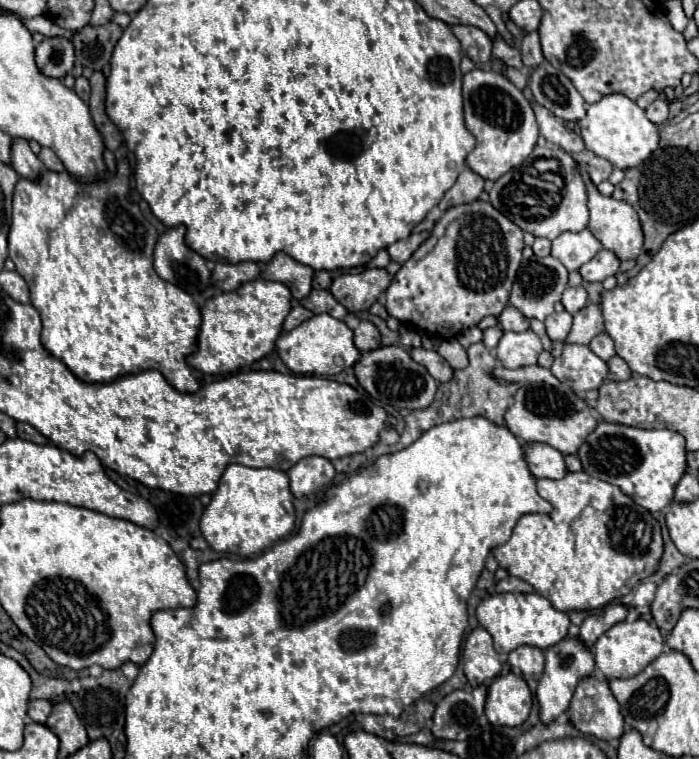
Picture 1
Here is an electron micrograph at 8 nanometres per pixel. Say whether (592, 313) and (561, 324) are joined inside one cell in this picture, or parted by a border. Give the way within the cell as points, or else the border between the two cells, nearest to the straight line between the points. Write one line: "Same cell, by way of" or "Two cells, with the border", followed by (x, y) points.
Two cells, with the border (564, 343), (565, 338), (571, 331), (573, 321), (572, 315)

